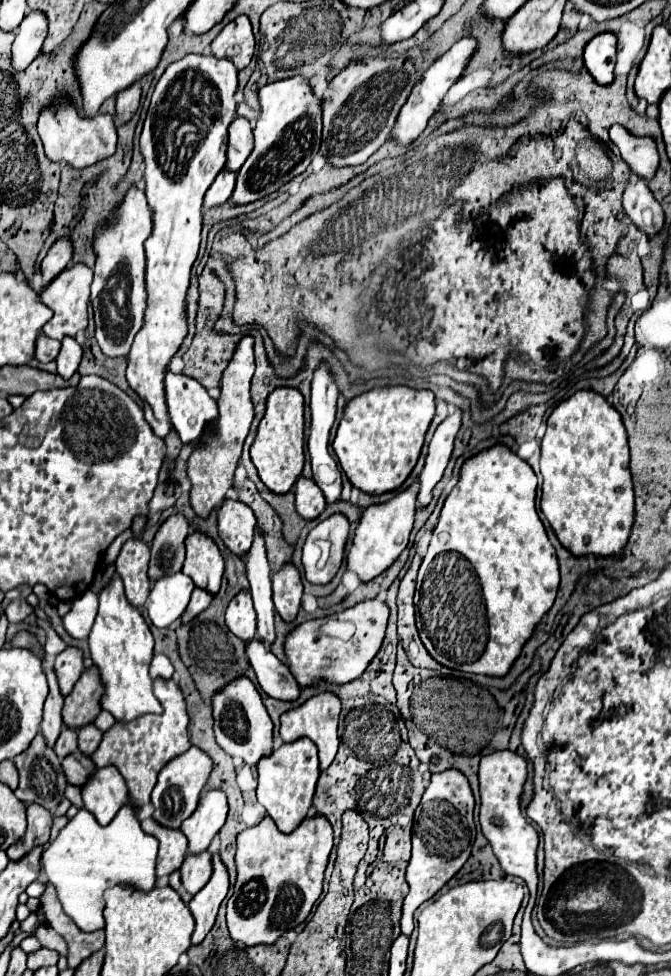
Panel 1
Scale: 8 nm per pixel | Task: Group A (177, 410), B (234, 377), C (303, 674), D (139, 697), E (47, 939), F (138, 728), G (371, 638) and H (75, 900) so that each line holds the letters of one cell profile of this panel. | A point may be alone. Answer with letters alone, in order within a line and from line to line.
A
B
C G
D
E
F
H

